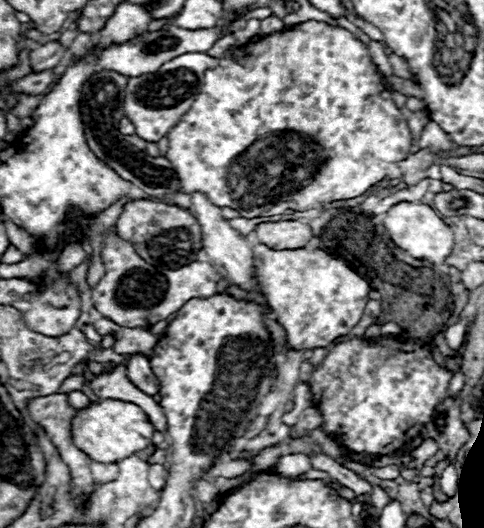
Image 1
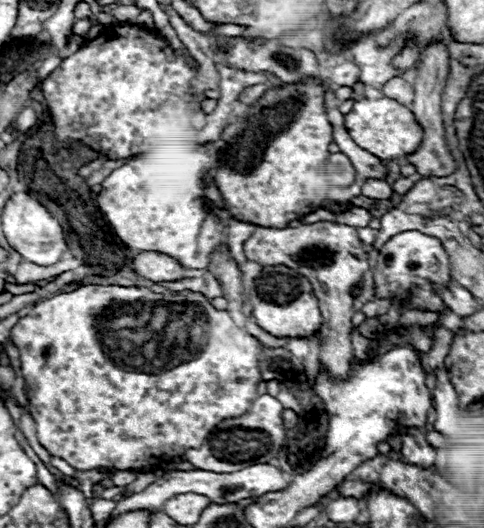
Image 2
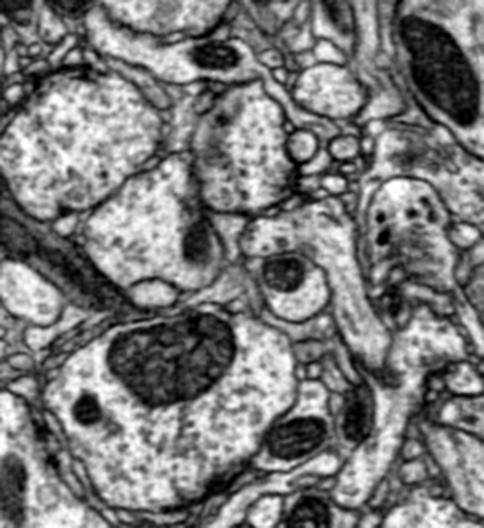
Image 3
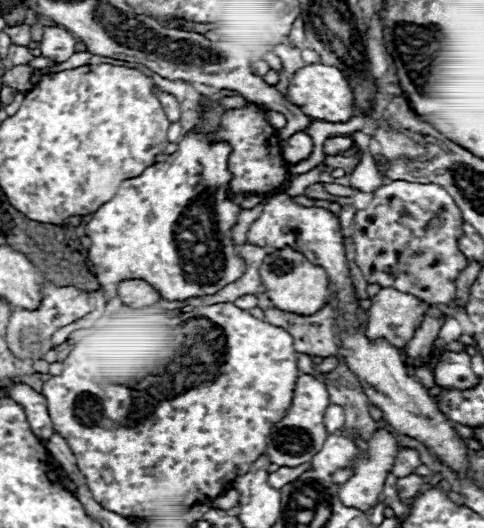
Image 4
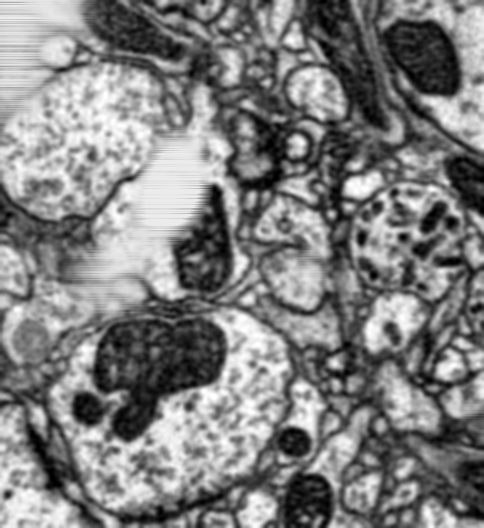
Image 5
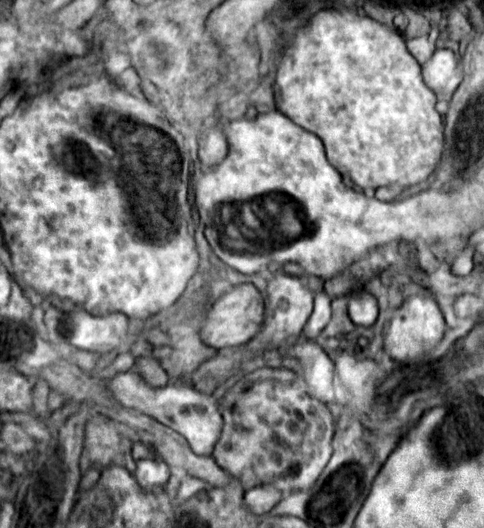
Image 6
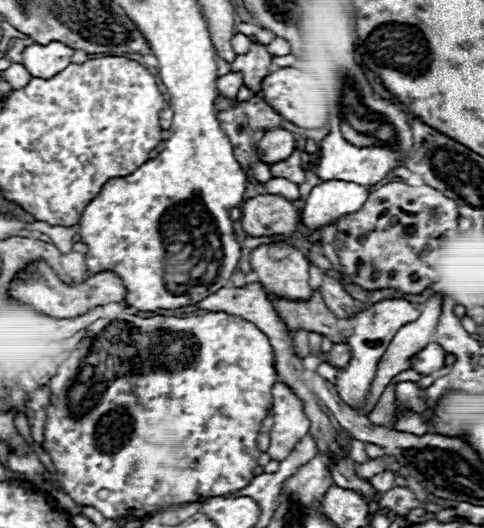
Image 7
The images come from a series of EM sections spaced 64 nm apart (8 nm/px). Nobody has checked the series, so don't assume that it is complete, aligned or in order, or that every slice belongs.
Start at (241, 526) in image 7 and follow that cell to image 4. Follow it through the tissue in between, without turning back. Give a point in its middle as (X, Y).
(260, 506)

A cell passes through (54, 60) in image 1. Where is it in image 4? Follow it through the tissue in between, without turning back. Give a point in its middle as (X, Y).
(409, 486)

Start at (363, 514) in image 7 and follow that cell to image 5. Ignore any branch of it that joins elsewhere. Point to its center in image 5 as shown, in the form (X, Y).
(363, 495)

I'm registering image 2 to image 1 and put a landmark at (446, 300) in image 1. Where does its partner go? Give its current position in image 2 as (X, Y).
(29, 163)

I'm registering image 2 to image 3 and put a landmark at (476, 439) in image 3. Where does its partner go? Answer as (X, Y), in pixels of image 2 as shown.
(409, 504)

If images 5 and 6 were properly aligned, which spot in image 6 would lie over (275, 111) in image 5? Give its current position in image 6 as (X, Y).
(396, 290)

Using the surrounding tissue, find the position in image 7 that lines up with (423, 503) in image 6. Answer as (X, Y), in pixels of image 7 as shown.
(475, 91)

